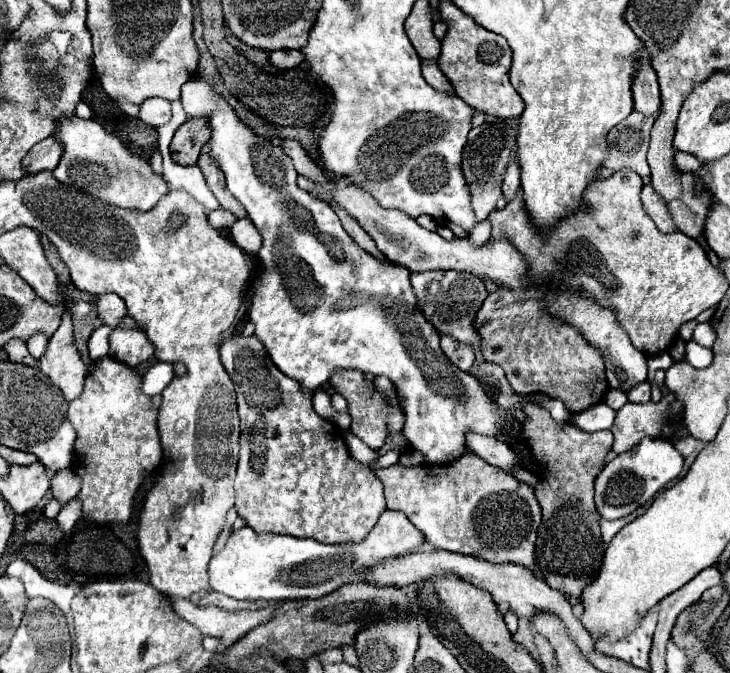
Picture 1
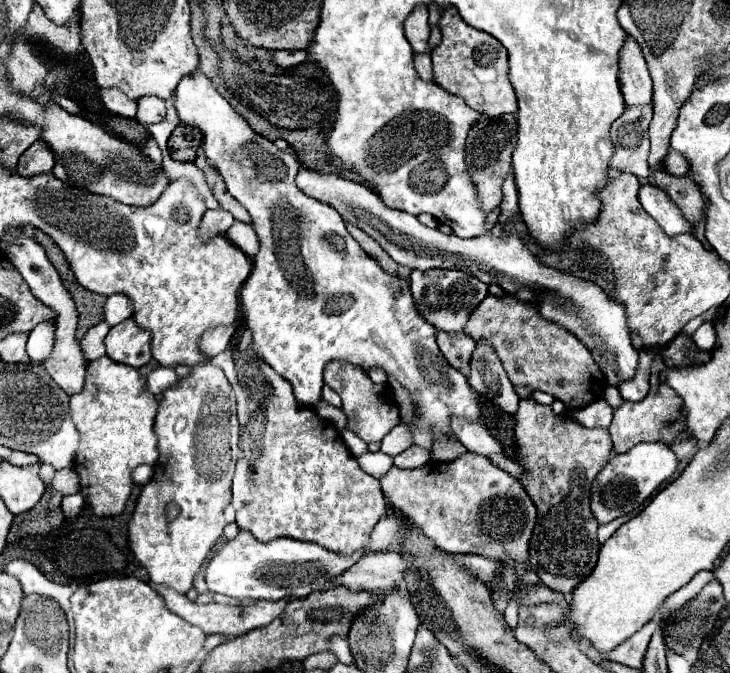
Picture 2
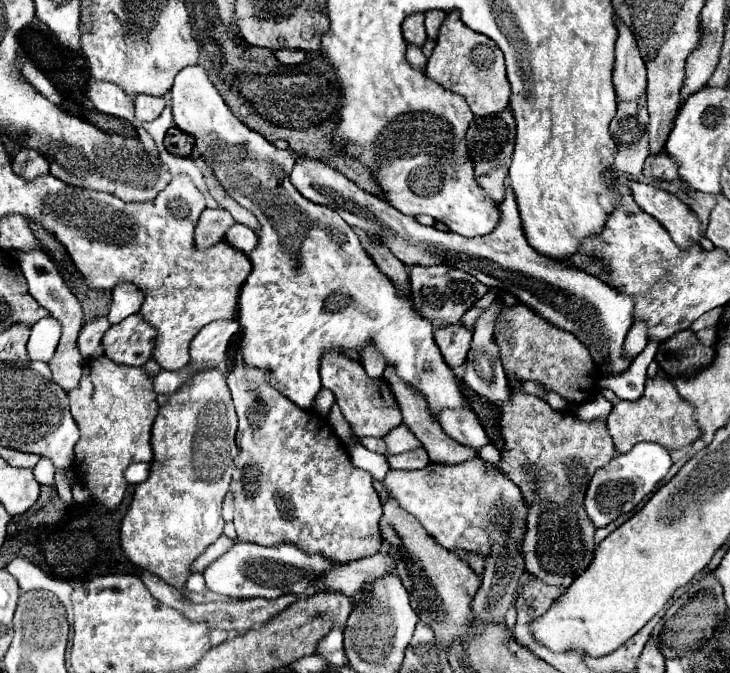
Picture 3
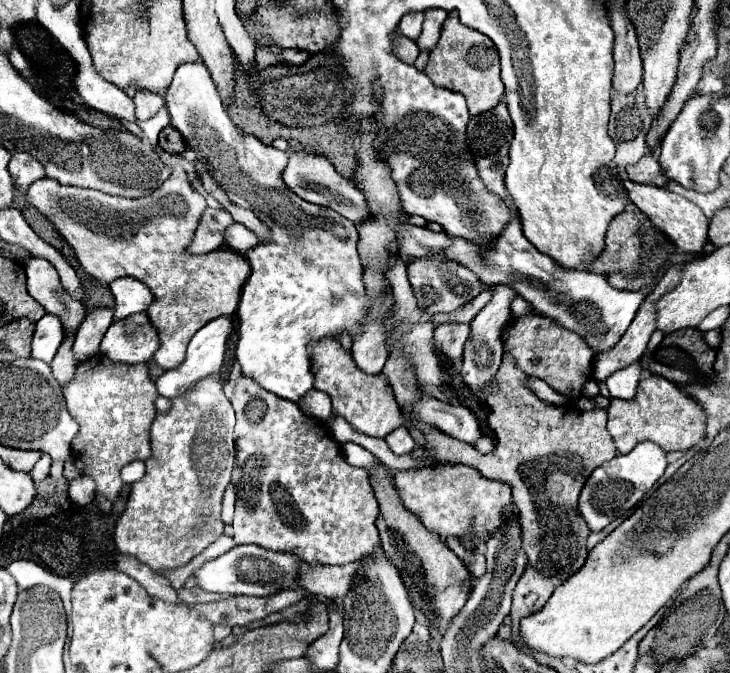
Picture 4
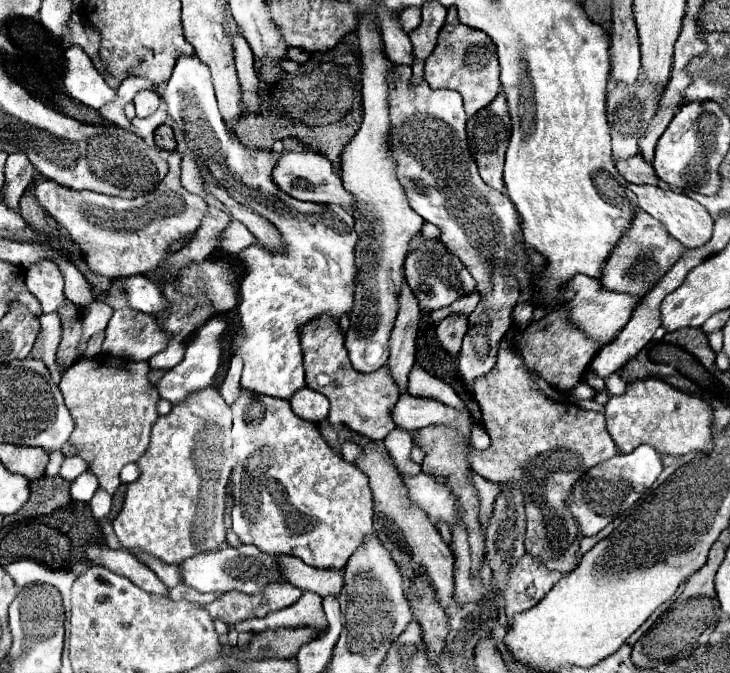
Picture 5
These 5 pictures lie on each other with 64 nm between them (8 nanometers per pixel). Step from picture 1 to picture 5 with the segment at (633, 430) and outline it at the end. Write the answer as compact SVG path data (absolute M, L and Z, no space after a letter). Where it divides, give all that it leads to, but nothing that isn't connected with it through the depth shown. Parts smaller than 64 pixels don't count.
M656 378L634 380L626 394L612 396L606 404L606 428L620 452L632 452L640 444L654 446L662 456L682 456L712 448L712 410L702 398L680 392Z

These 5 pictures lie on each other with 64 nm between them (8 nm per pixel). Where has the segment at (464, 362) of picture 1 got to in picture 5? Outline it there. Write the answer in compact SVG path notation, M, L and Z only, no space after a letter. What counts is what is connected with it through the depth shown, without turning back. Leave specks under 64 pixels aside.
M460 314L460 316L448 316L448 318L444 318L444 320L436 326L436 338L438 338L440 346L442 346L448 354L456 356L456 354L460 352L462 338L464 338L466 330L468 330L468 320L466 320L466 316L462 316L462 314Z

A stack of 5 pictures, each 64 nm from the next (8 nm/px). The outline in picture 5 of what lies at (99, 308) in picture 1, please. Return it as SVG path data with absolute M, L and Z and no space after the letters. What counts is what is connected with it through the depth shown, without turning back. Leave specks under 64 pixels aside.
M128 276L118 280L118 288L126 294L128 306L132 310L152 314L152 316L162 316L164 310L168 310L166 298L158 292L156 284L150 282L144 276Z

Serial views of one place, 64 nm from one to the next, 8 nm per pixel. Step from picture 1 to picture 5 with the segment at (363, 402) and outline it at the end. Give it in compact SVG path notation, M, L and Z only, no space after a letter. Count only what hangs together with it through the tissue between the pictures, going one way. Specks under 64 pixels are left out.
M320 316L318 320L308 322L302 328L302 352L308 388L324 394L330 400L330 424L344 424L352 432L358 432L372 440L384 440L386 434L396 428L392 420L392 408L396 406L400 394L388 368L382 366L372 374L360 374L354 370L344 348L344 334L334 320Z

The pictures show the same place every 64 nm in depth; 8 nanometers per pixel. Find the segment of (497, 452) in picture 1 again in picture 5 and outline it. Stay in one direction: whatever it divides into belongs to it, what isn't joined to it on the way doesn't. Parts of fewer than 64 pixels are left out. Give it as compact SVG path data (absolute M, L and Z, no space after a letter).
M410 394L399 396L398 404L392 410L392 418L398 428L408 432L420 430L430 424L442 424L468 438L472 430L472 416L468 412L460 412L432 398L414 398Z

